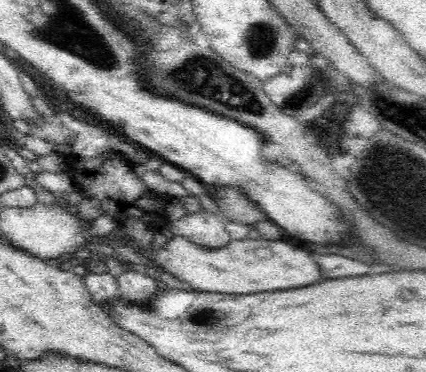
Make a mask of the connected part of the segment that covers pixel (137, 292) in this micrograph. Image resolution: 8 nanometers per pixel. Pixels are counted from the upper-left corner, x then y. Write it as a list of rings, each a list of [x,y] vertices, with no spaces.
[[[124,270],[116,280],[119,295],[139,307],[147,307],[162,287],[158,280],[135,270]]]

